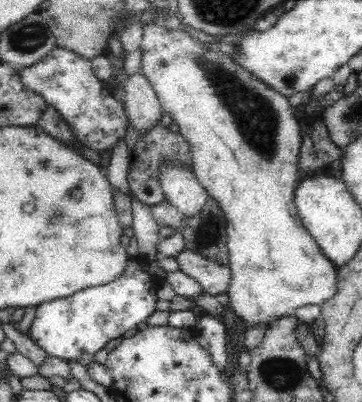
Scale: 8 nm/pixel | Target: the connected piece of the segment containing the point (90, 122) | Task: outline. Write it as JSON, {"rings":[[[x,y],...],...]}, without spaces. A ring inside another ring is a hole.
{"rings":[[[55,47],[45,59],[21,69],[21,83],[43,95],[43,99],[57,109],[83,147],[103,151],[115,147],[115,143],[119,143],[117,139],[125,137],[127,113],[123,105],[113,99],[113,89],[93,75],[93,65],[85,57],[65,47]]]}

